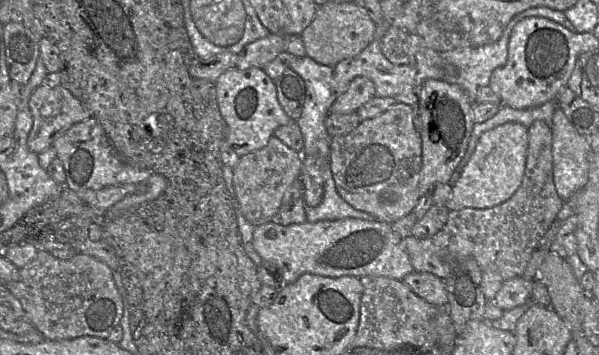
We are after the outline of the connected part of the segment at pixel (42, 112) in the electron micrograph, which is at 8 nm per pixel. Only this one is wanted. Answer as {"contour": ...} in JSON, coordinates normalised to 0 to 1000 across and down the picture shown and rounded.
{"contour":[[[98,239],[63,242],[48,279],[55,352],[45,389],[47,417],[65,434],[88,411],[90,397],[122,352],[152,330],[150,313],[115,254]]]}

